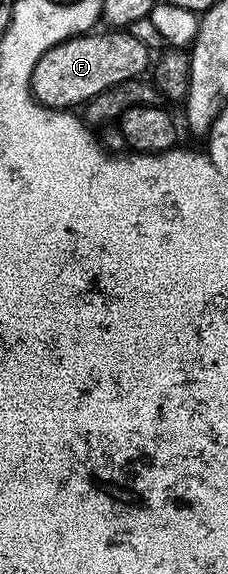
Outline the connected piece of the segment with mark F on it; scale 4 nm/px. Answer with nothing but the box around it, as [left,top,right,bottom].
[31,32,153,110]

